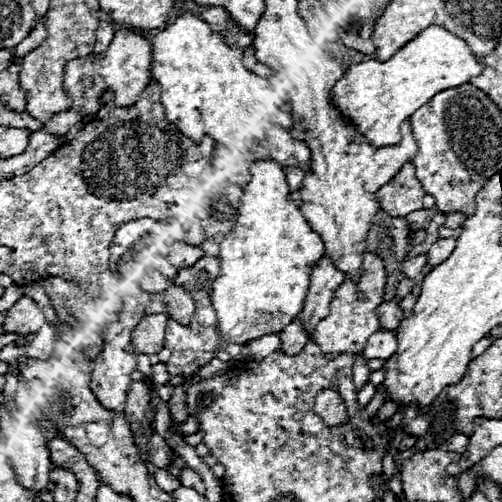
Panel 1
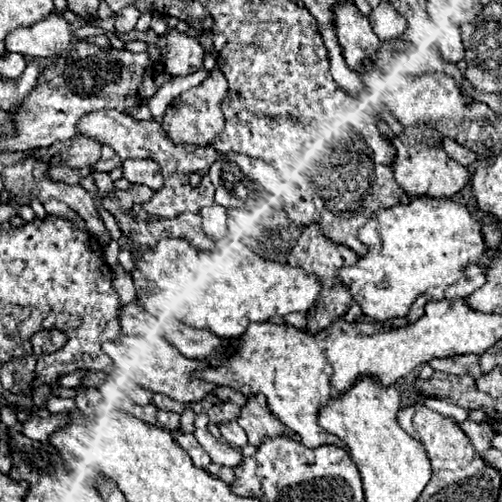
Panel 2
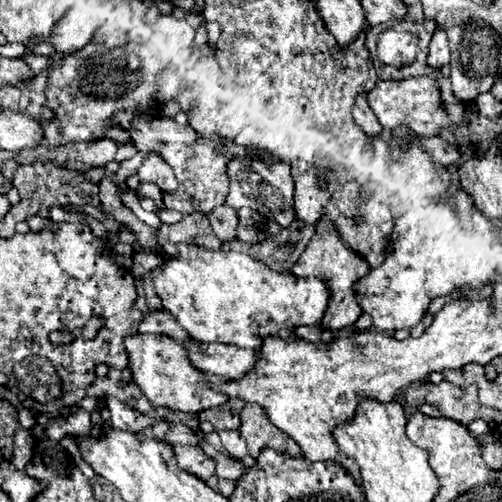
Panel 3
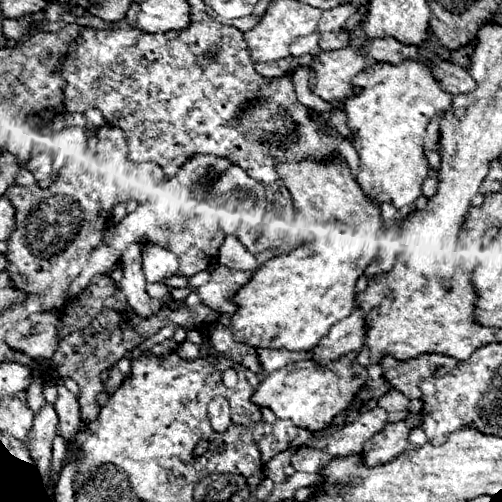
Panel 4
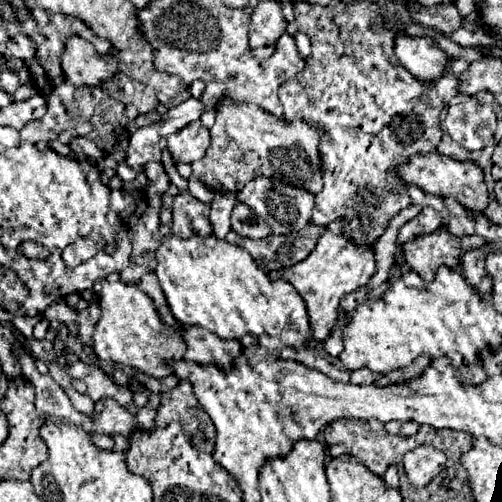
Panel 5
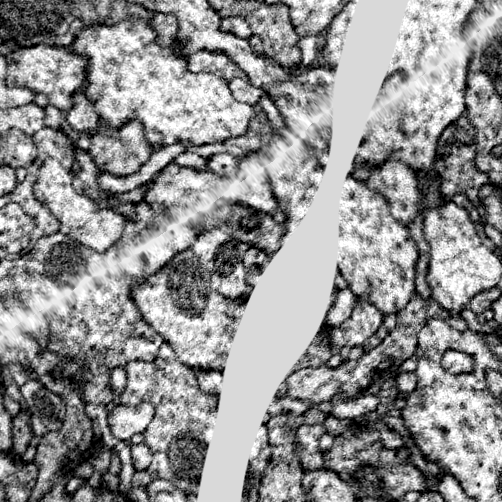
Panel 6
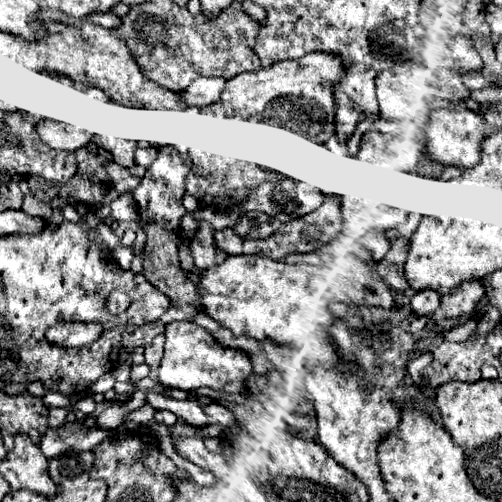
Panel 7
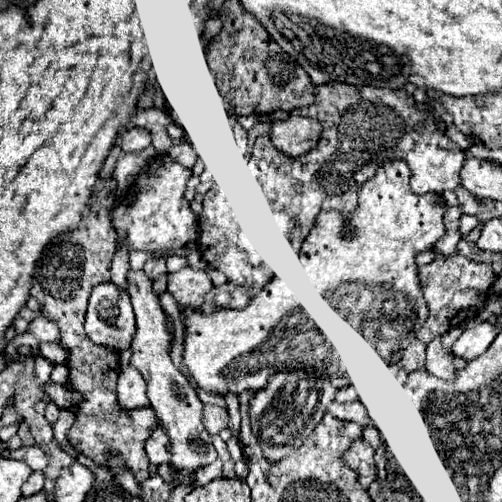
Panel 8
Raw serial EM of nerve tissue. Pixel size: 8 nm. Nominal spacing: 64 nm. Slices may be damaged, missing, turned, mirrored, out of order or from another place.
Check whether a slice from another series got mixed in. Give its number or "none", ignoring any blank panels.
8

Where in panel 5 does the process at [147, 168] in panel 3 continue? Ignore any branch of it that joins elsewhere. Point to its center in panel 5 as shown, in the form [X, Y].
[186, 146]

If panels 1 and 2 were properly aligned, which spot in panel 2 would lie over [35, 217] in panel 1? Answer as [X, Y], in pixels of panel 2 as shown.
[284, 80]

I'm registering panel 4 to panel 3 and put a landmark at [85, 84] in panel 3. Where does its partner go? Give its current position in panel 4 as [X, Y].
[39, 254]

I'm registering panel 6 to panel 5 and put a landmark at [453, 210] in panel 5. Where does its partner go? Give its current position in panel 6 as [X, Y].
[78, 171]

